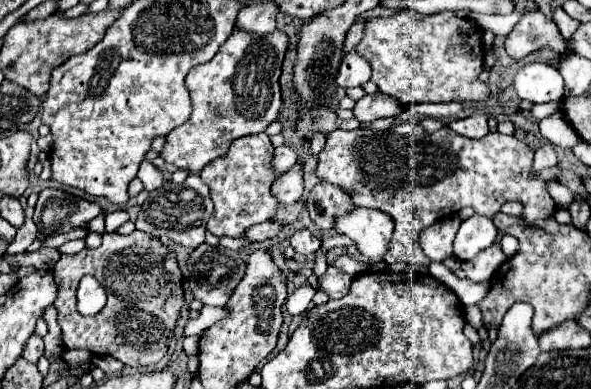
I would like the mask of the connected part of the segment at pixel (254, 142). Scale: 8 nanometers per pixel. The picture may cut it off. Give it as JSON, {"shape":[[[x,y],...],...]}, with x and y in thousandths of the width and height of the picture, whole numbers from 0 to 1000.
{"shape":[[[433,342],[433,347],[420,347],[420,352],[406,352],[406,357],[393,362],[393,373],[379,404],[362,409],[338,440],[338,455],[355,481],[355,506],[362,517],[362,553],[352,563],[352,594],[359,604],[409,609],[416,599],[416,589],[423,589],[426,578],[457,568],[467,553],[474,527],[470,527],[470,512],[464,512],[460,491],[457,491],[460,465],[464,465],[464,445],[457,434],[460,404],[464,404],[464,373],[460,373],[457,352],[450,342]]]}

